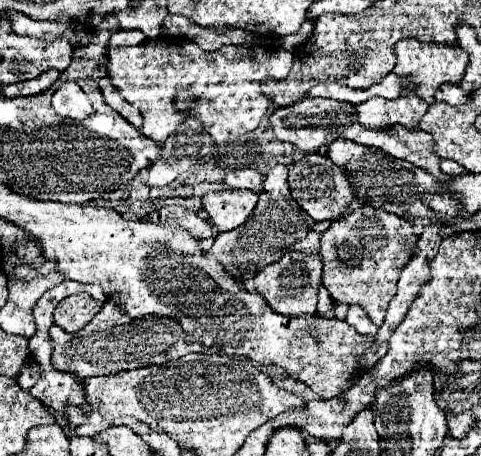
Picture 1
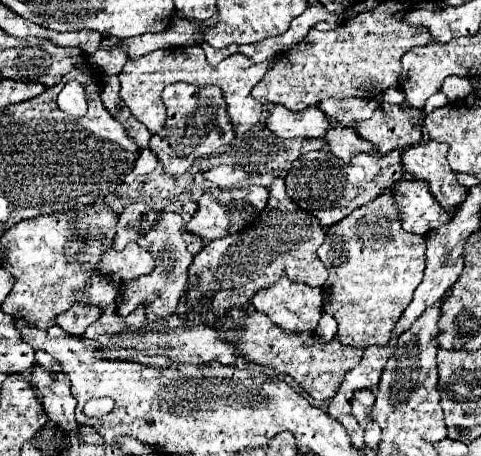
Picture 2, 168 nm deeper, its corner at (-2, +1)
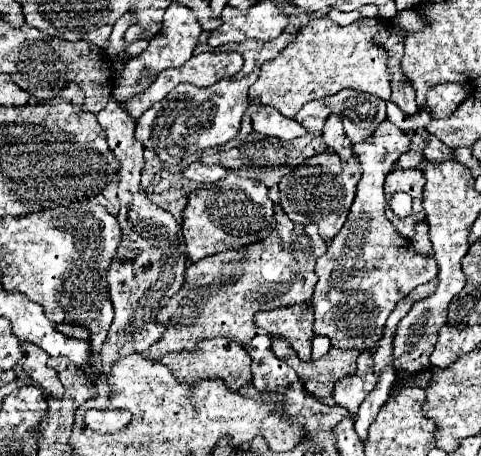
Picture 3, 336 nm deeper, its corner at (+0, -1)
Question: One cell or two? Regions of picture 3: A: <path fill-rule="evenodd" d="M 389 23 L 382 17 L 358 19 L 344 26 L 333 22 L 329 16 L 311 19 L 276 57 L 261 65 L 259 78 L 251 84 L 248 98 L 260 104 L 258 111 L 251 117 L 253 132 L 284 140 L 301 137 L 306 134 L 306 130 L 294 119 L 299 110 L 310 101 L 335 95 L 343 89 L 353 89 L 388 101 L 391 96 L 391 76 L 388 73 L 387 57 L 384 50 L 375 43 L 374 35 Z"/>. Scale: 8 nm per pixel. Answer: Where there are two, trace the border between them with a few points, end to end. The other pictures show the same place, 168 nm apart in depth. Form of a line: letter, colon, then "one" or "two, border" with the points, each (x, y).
A: two, border (260, 106), (272, 106), (281, 114), (293, 118)

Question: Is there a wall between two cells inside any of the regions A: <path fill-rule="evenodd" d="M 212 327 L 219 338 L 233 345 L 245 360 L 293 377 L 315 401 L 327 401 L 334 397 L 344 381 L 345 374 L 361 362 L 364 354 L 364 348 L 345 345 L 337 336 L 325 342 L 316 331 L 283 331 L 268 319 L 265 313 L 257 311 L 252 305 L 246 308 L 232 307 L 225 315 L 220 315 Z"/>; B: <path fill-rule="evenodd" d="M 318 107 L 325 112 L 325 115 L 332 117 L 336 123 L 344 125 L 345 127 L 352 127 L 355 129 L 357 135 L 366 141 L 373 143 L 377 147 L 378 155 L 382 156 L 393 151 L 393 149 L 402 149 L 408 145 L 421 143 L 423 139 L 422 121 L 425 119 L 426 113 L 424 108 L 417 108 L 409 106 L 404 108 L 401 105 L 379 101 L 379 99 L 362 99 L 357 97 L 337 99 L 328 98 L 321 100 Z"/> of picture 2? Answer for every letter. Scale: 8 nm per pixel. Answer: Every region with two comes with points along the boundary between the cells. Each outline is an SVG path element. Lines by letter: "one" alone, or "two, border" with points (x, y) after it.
A: one
B: two, border (380, 101), (368, 118), (357, 120), (352, 126)

